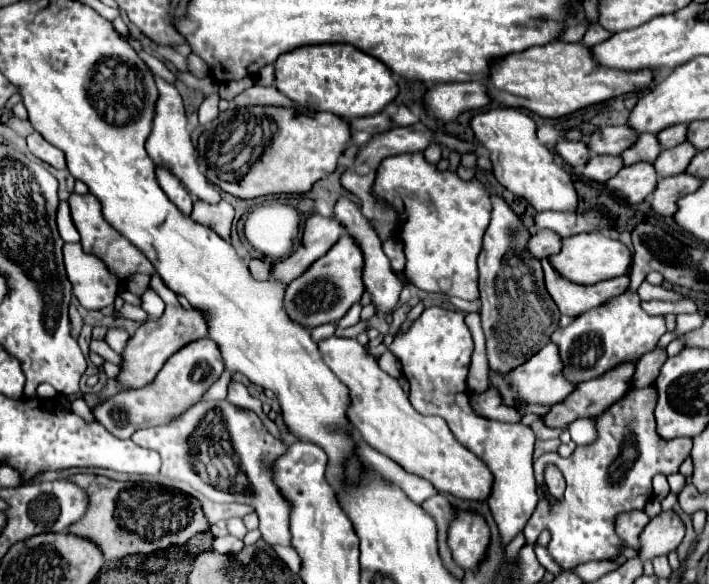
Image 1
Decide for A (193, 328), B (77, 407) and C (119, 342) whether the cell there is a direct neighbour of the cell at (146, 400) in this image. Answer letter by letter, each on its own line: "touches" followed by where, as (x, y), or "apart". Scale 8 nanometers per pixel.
A: touches (166, 360)
B: touches (93, 414)
C: apart

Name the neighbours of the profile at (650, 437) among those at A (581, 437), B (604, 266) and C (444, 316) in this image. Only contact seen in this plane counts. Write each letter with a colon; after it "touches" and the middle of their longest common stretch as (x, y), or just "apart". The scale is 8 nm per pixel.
A: touches (591, 441)
B: apart
C: touches (534, 475)

